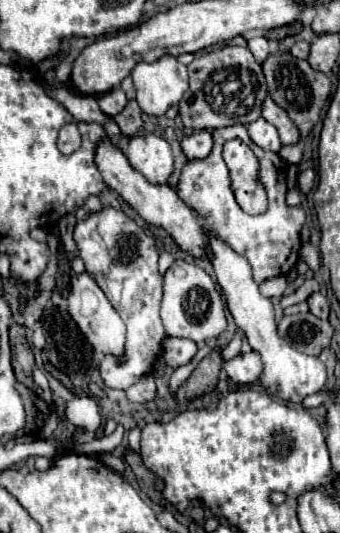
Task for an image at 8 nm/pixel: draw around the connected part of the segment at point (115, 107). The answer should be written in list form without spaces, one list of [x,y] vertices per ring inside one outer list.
[[[115,88],[115,90],[107,92],[107,94],[101,94],[101,96],[97,98],[97,102],[99,102],[101,110],[103,110],[107,116],[115,116],[115,114],[119,114],[119,110],[125,108],[127,98],[125,98],[125,92],[123,92],[121,88]]]

